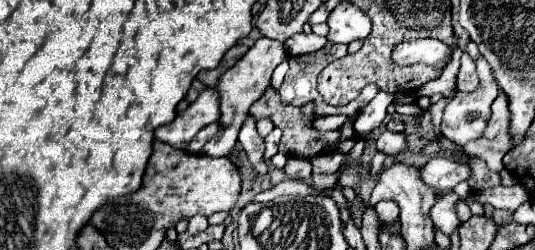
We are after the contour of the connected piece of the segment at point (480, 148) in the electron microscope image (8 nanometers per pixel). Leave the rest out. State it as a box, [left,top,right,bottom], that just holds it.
[464,90,510,172]

